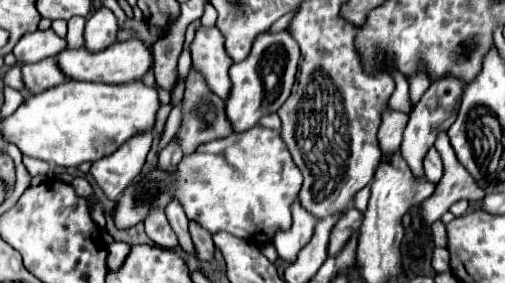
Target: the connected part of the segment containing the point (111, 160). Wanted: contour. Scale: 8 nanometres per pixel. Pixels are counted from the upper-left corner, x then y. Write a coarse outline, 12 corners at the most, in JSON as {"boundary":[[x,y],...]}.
{"boundary":[[152,133],[92,163],[90,173],[116,199],[140,173]]}

